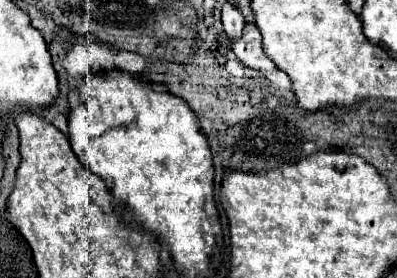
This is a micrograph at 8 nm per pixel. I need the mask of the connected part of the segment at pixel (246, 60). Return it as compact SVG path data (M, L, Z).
M251 23L245 25L243 37L233 41L231 47L233 47L233 53L237 55L237 59L249 69L255 69L255 71L261 71L261 73L273 73L277 69L275 63L263 51L259 29Z

